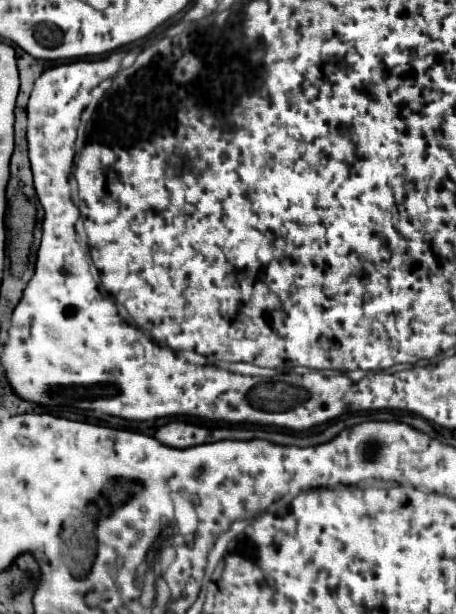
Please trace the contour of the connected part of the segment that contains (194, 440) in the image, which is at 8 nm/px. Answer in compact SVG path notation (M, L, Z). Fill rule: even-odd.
M175 420L175 422L161 426L155 432L155 438L161 444L171 446L171 448L189 448L189 446L203 444L203 426L195 426L191 422Z

